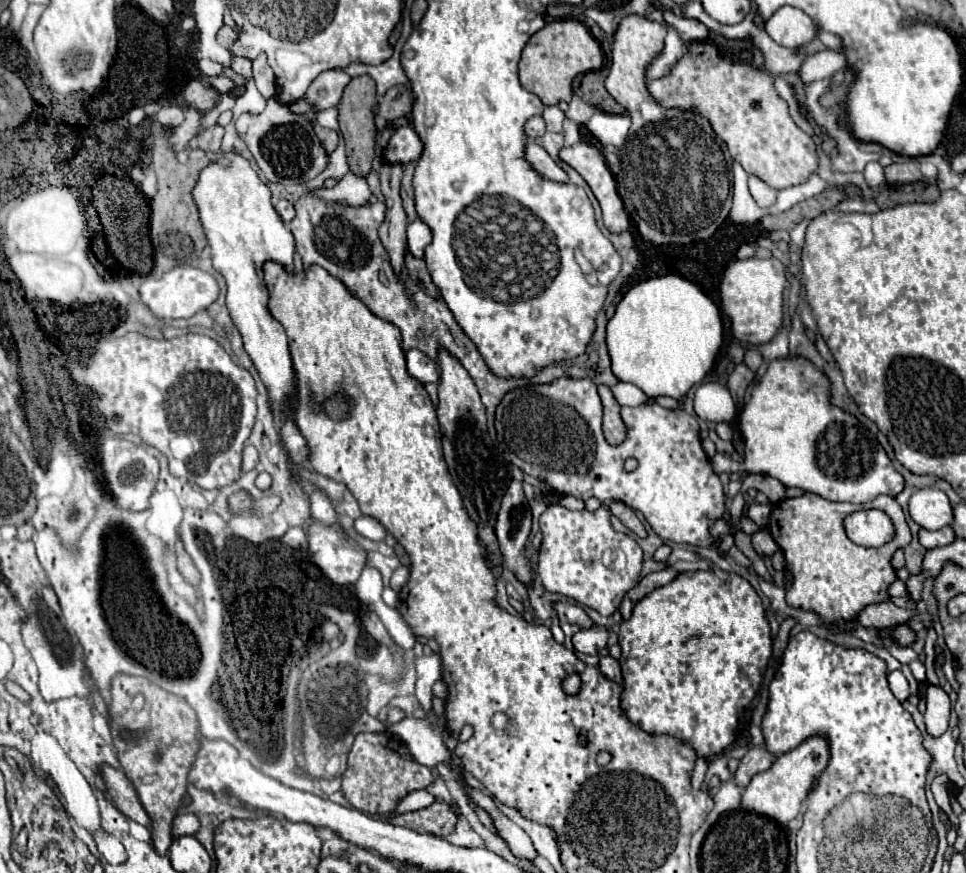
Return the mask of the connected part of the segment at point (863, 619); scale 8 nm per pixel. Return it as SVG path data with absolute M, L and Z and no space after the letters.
M884 601L878 605L868 605L860 613L858 621L862 627L886 629L886 627L894 627L898 623L906 623L914 615L918 615L918 609L902 609L902 607L896 607L892 601Z

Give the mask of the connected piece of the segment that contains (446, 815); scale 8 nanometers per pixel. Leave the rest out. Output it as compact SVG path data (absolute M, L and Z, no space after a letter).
M432 803L426 809L418 809L412 813L404 813L400 817L390 815L394 825L408 827L416 833L432 833L432 835L448 835L454 829L456 817L446 803Z

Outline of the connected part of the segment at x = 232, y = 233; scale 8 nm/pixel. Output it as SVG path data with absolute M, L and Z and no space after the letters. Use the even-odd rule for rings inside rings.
M220 151L214 157L216 159L200 171L192 197L198 205L200 221L212 247L214 269L226 279L226 305L234 325L242 333L244 349L252 357L260 379L268 387L272 411L280 407L282 413L288 415L286 395L294 391L294 369L286 333L268 311L268 291L264 285L262 263L274 259L292 271L294 237L274 209L268 185L258 177L250 161L236 151Z

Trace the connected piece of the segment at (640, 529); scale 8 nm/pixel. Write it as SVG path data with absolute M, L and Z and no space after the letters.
M612 501L612 503L608 505L608 509L610 509L612 515L616 515L616 517L618 517L630 531L634 531L638 537L646 537L646 529L644 529L642 521L636 517L636 513L634 513L626 503L622 503L622 501Z

